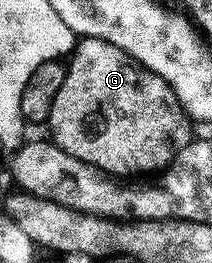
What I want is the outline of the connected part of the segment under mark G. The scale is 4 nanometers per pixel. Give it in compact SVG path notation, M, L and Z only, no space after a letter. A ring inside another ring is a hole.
M91 36L75 43L68 63L70 65L66 68L66 77L55 90L54 101L50 104L49 135L52 143L64 150L64 154L72 154L72 158L111 177L138 176L141 172L161 173L169 169L179 150L192 139L192 121L180 106L172 86L168 86L164 78L143 68L124 50Z

